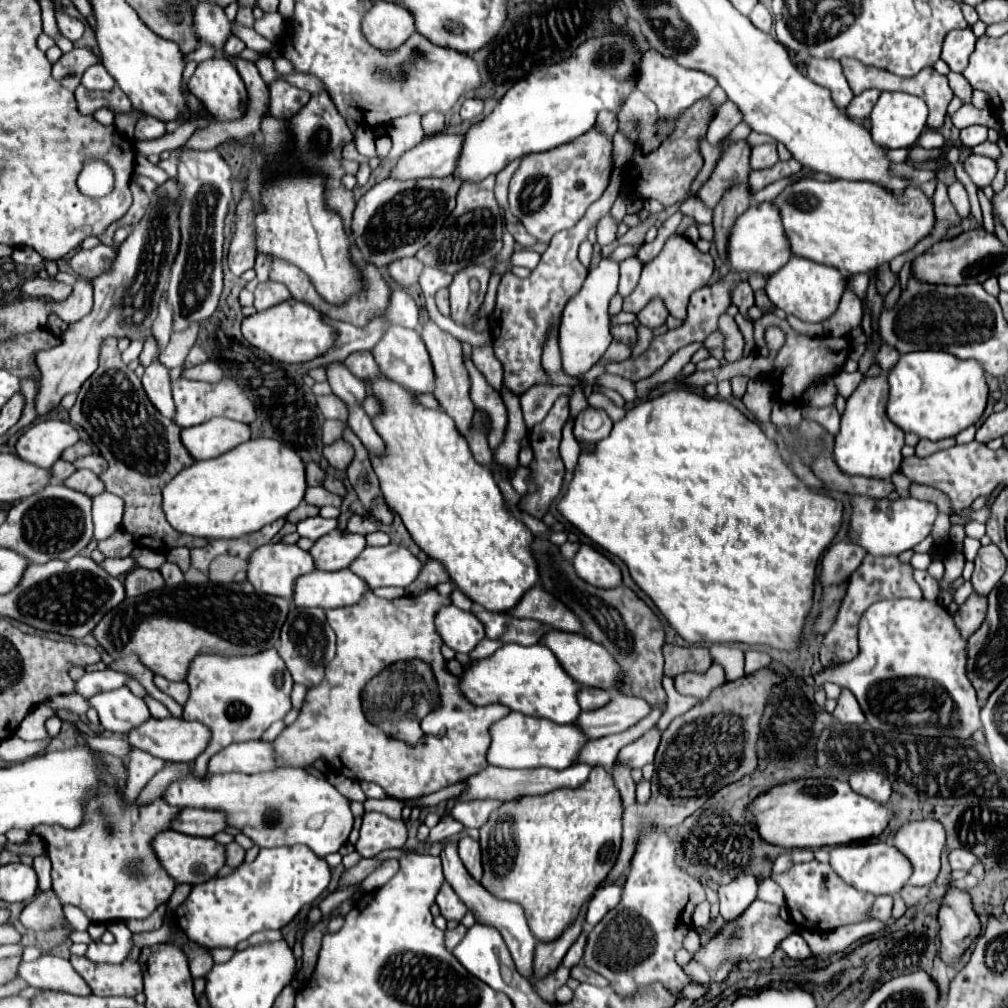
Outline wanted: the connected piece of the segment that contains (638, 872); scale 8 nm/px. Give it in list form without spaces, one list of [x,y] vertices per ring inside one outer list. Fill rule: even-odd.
[[[643,826],[641,830],[643,832],[639,834],[633,864],[623,882],[621,902],[613,910],[609,910],[597,926],[593,926],[587,932],[583,962],[587,968],[597,970],[597,974],[607,978],[619,996],[631,996],[641,986],[649,986],[655,982],[659,982],[669,992],[679,994],[687,984],[691,984],[691,978],[675,962],[675,952],[683,948],[683,940],[687,932],[693,928],[691,916],[695,908],[705,900],[705,890],[695,876],[689,876],[675,864],[675,846],[673,840],[667,836],[667,832],[659,828],[647,828],[647,826]]]

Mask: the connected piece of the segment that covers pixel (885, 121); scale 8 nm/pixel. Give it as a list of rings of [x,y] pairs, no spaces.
[[[883,92],[869,118],[871,118],[871,138],[875,144],[887,148],[913,146],[919,134],[925,130],[927,106],[919,96],[907,92]]]

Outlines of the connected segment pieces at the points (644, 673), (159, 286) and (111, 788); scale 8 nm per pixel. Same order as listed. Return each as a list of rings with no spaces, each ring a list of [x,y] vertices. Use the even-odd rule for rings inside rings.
[[[535,536],[531,542],[533,558],[537,560],[539,570],[539,584],[565,602],[573,614],[577,614],[581,622],[581,634],[591,638],[593,642],[607,648],[609,654],[613,654],[615,662],[623,670],[623,694],[637,696],[647,700],[651,706],[661,706],[667,702],[667,694],[661,686],[663,678],[663,654],[661,646],[665,642],[665,628],[661,620],[653,614],[653,610],[629,588],[619,586],[611,590],[603,590],[597,586],[591,586],[583,578],[577,576],[571,560],[561,556],[561,550],[557,544],[553,544],[549,538]]]
[[[167,180],[155,190],[145,216],[119,246],[111,272],[93,280],[93,310],[85,318],[81,318],[81,322],[69,324],[55,348],[41,350],[37,354],[35,364],[41,372],[41,380],[35,396],[35,410],[39,416],[45,416],[53,408],[57,408],[65,394],[77,392],[81,384],[97,370],[99,350],[107,338],[123,340],[135,332],[151,328],[153,318],[157,316],[157,302],[161,300],[161,294],[169,280],[173,256],[177,254],[179,246],[179,208],[181,190],[177,186],[177,180]]]
[[[99,770],[99,792],[87,800],[79,828],[69,830],[47,824],[33,828],[45,844],[49,840],[47,854],[53,864],[53,892],[61,898],[61,904],[79,906],[91,922],[147,918],[155,912],[155,906],[167,902],[175,890],[173,878],[155,856],[153,838],[159,832],[169,830],[169,822],[177,818],[181,808],[169,806],[165,800],[161,802],[161,798],[141,808],[137,802],[125,804],[123,794],[119,792],[121,788],[121,782],[115,782],[113,776]],[[129,864],[139,864],[143,868],[143,876],[129,876],[125,872],[125,866]]]

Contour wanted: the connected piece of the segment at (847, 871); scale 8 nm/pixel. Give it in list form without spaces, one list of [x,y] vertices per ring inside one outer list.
[[[869,842],[869,844],[849,844],[849,846],[835,846],[831,848],[831,860],[829,864],[837,874],[849,882],[849,886],[871,892],[875,896],[879,894],[897,894],[907,880],[913,874],[913,866],[905,854],[901,854],[895,846],[889,846],[887,842]]]

